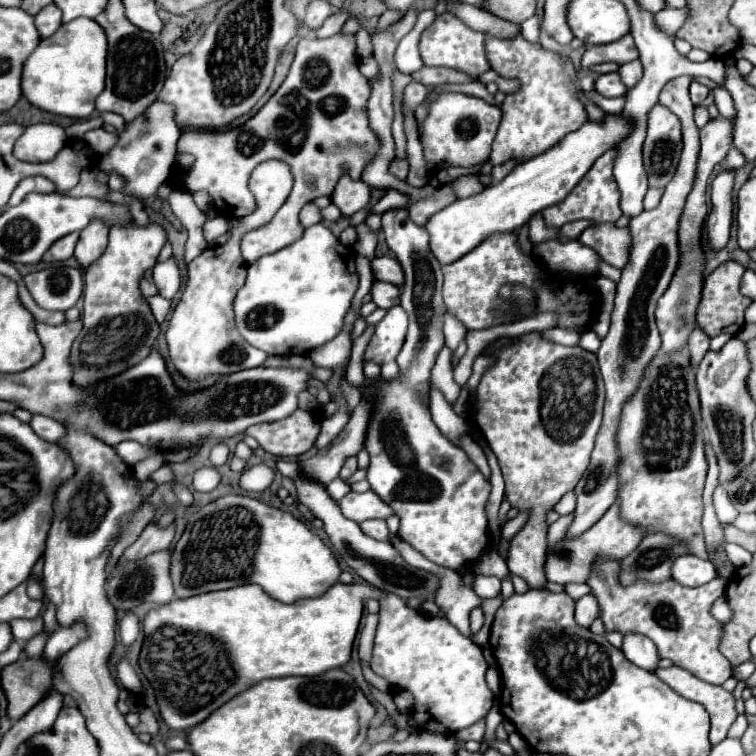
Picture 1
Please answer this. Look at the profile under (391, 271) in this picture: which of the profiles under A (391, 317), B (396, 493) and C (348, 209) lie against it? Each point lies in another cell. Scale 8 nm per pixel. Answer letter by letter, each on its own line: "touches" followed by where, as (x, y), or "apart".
A: apart
B: touches (402, 269)
C: apart

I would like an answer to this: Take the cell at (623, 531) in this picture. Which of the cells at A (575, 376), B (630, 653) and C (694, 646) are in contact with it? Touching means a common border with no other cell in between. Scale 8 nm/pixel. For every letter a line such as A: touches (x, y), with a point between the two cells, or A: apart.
A: touches (543, 566)
B: apart
C: touches (595, 562)

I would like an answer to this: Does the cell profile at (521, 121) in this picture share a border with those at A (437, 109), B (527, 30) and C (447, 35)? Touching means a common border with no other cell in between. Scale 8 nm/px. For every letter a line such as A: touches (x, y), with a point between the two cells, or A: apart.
A: touches (496, 132)
B: touches (528, 41)
C: touches (486, 52)

